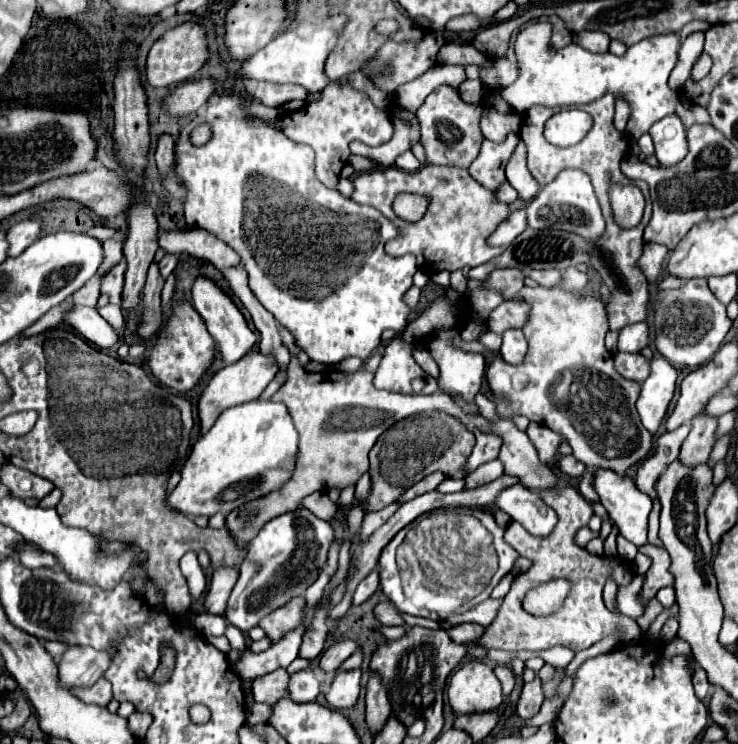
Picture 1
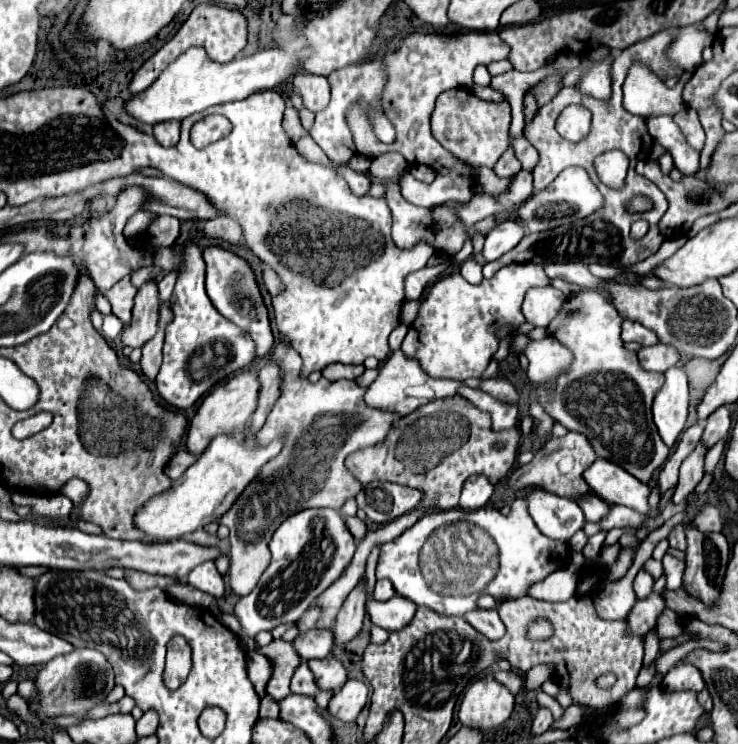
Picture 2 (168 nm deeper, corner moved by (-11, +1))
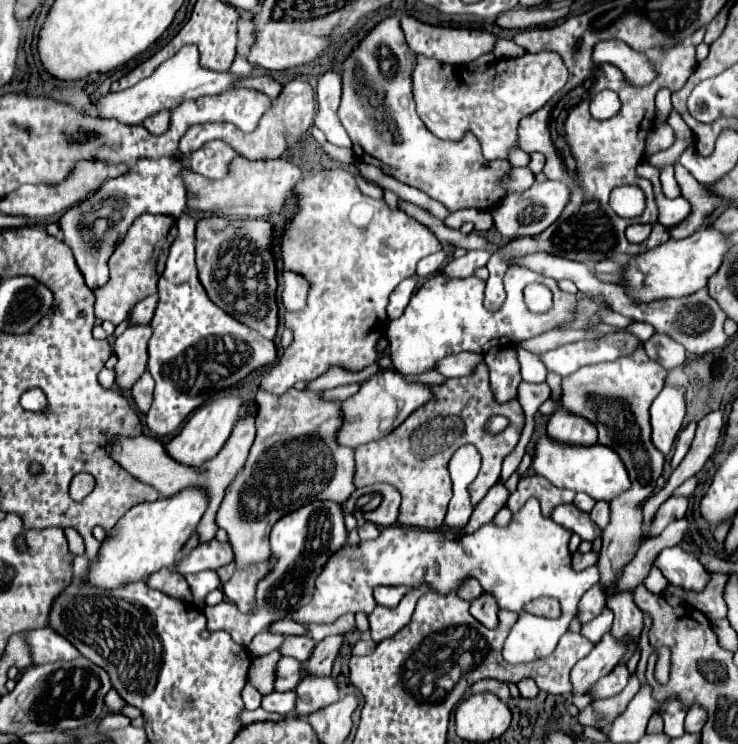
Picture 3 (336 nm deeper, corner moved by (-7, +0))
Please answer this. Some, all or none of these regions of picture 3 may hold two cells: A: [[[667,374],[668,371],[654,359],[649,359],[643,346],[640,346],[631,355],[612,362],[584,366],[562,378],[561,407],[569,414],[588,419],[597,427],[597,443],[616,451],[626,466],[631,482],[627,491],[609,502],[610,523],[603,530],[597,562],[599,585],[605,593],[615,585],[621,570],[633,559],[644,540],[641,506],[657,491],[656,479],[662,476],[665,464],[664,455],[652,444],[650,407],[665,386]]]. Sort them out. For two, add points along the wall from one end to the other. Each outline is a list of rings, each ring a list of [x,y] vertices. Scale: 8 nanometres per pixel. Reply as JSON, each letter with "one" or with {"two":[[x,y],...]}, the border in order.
{"A":"one"}

